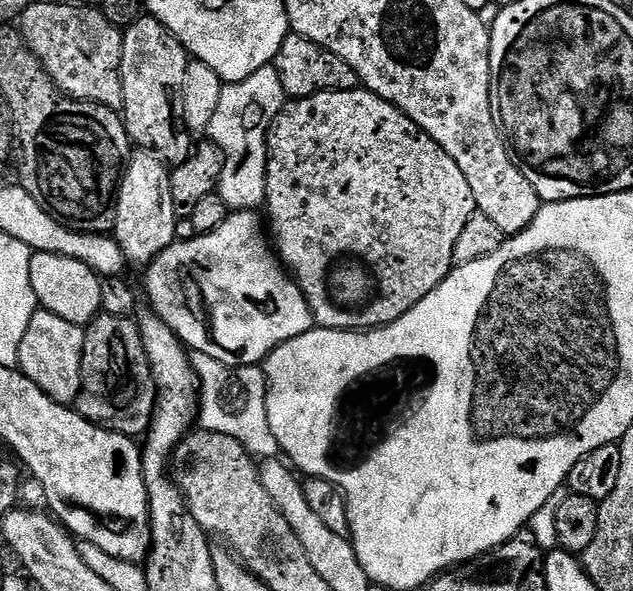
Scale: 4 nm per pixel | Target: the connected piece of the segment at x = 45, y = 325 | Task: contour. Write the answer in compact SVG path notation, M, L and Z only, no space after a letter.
M38 308L31 316L31 324L27 324L23 344L19 344L17 366L21 373L29 377L47 396L57 402L72 403L81 388L84 343L84 326L76 326L71 324L71 320L63 320L63 316L55 316L55 312Z

